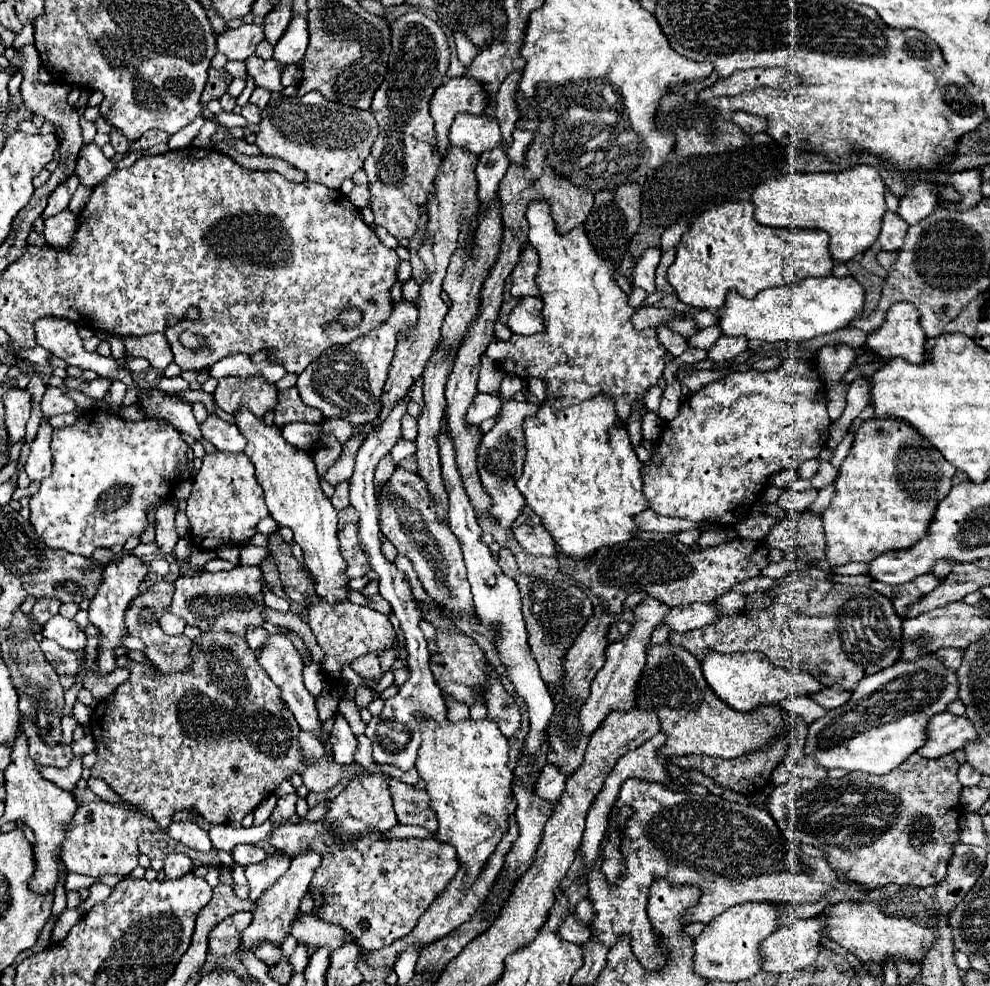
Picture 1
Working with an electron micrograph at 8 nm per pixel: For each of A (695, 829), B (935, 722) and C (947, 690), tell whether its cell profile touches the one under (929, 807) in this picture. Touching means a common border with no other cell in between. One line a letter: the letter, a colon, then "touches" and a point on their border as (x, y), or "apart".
A: touches (843, 878)
B: touches (932, 758)
C: touches (884, 773)

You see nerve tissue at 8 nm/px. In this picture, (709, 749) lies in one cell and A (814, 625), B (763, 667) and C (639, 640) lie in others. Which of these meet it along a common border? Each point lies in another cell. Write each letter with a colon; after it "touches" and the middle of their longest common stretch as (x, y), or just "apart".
A: touches (684, 648)
B: touches (724, 701)
C: touches (640, 673)

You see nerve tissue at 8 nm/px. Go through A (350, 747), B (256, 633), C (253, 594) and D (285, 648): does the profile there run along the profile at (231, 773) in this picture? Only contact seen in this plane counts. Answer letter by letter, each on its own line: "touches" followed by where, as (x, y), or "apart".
A: touches (343, 764)
B: touches (249, 647)
C: touches (233, 631)
D: touches (280, 693)

